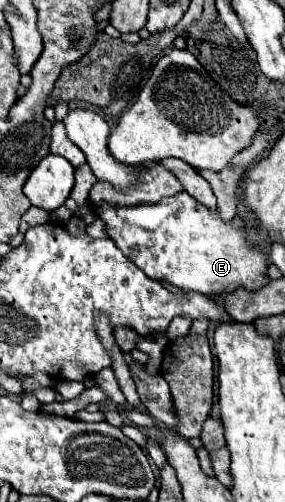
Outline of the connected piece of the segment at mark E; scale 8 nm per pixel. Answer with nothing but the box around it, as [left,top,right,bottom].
[95,192,269,296]

